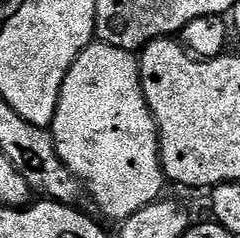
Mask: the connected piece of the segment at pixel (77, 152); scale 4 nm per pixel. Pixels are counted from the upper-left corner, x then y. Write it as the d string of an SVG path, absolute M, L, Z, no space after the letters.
M92 41L77 57L77 61L73 61L73 65L61 85L59 108L55 114L55 120L51 122L49 130L51 136L55 138L55 148L61 157L61 161L65 161L67 168L73 172L75 178L78 179L80 184L85 188L86 194L90 196L90 198L91 195L95 198L95 207L105 218L122 221L133 217L133 213L145 209L164 194L163 183L165 184L165 176L163 174L163 163L159 160L159 130L155 124L153 113L145 101L145 93L141 85L141 73L139 72L139 60L132 52L126 51L125 49L117 49L108 43Z

